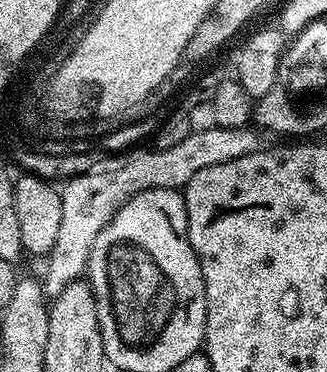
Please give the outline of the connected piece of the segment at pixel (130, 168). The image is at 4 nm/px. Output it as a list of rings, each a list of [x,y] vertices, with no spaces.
[[[208,126],[202,131],[201,128],[195,129],[183,141],[179,141],[179,145],[171,145],[171,149],[150,145],[125,151],[122,155],[110,154],[98,158],[94,167],[93,164],[86,166],[72,179],[64,180],[60,188],[63,218],[59,220],[59,237],[55,237],[55,245],[44,260],[43,286],[46,296],[56,297],[60,291],[67,289],[67,285],[86,274],[95,237],[99,237],[107,221],[111,221],[111,217],[115,217],[115,213],[127,205],[131,197],[147,189],[183,189],[191,177],[199,173],[199,169],[211,169],[211,165],[223,165],[223,161],[235,161],[235,157],[247,157],[262,150],[263,135],[256,126],[235,129]]]

